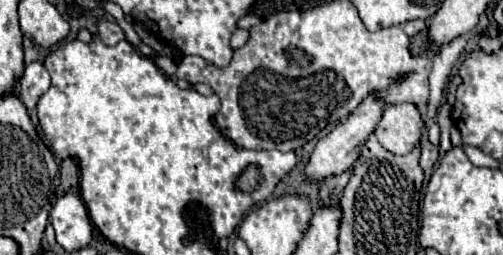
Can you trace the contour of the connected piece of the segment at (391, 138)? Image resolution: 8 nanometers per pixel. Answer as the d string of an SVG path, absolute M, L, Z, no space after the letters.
M414 104L386 106L380 126L374 128L380 144L392 154L408 154L422 136L422 118Z

